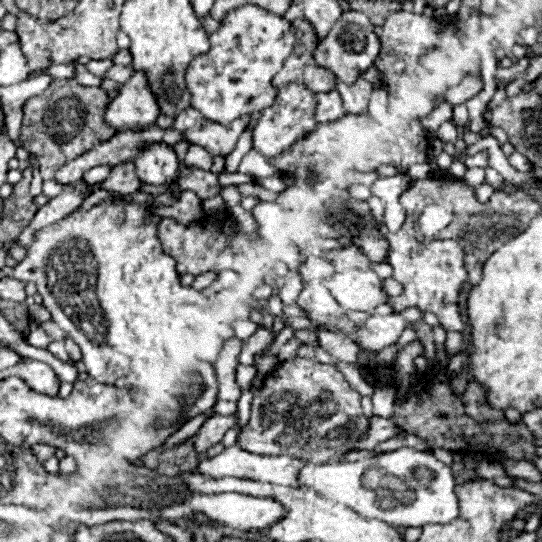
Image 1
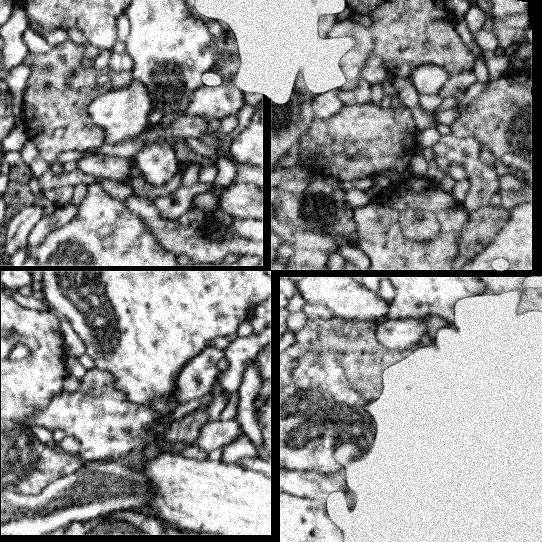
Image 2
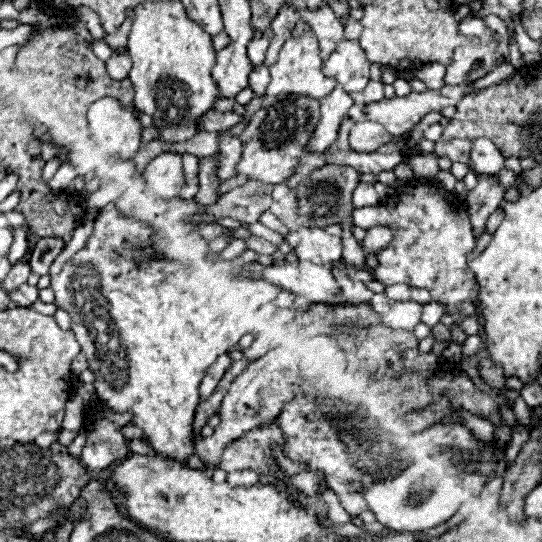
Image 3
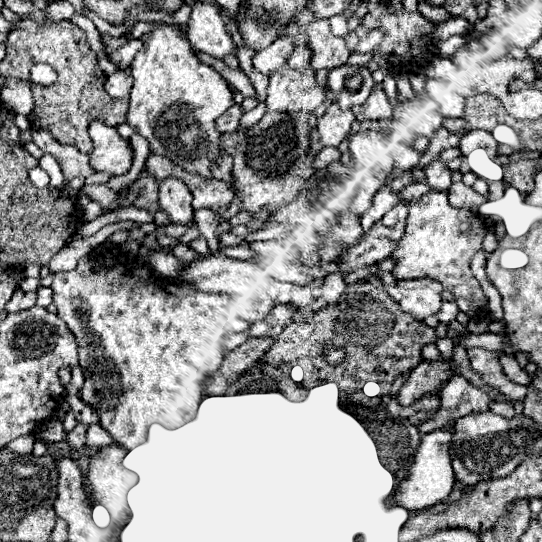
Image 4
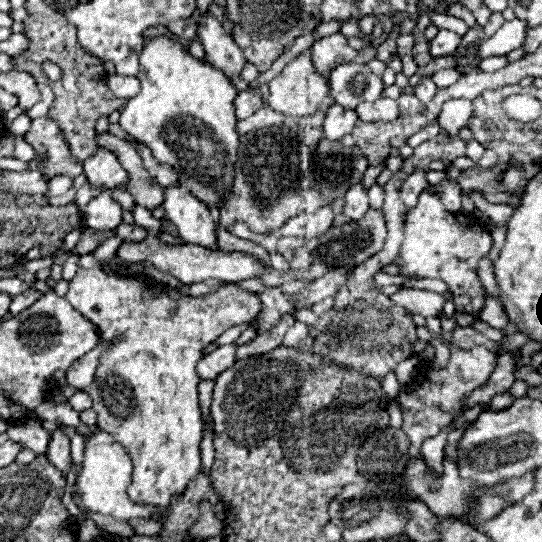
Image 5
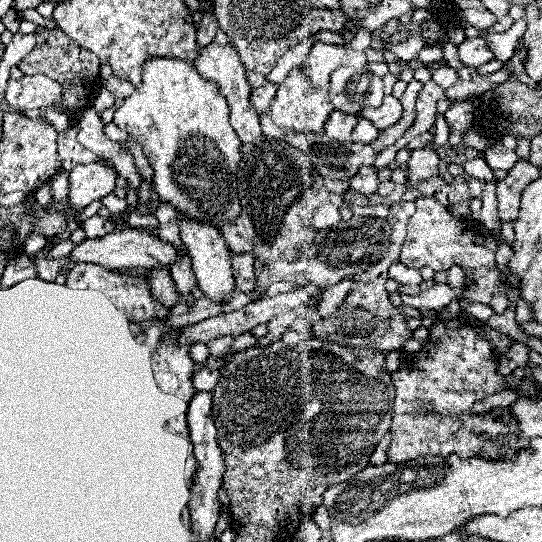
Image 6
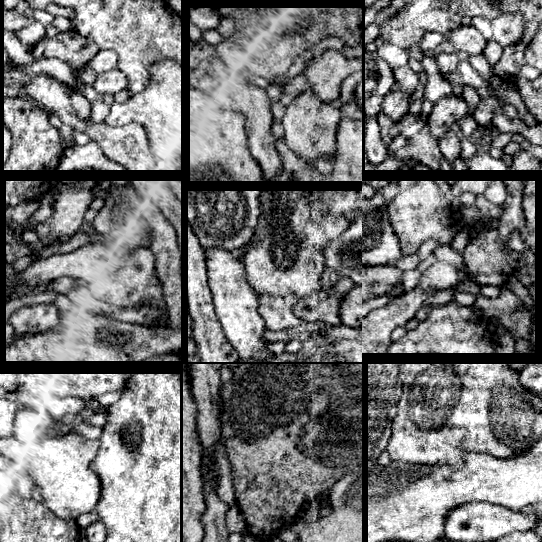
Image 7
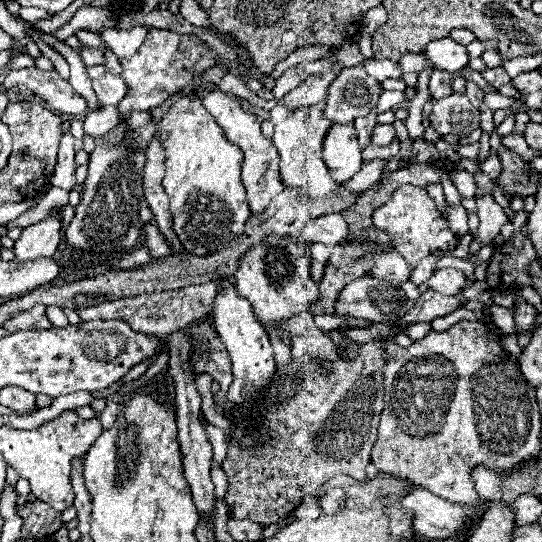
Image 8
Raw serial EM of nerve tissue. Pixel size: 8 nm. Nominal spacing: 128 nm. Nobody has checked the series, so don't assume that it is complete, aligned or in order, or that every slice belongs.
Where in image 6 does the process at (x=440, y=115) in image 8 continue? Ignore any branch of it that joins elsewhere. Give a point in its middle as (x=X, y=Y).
(x=424, y=163)

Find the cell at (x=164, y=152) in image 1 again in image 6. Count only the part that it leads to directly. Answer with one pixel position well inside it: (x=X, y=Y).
(x=212, y=261)

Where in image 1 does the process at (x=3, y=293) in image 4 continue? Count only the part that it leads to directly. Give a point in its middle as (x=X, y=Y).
(x=60, y=207)

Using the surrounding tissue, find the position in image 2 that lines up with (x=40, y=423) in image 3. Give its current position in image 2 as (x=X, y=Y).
(x=35, y=410)

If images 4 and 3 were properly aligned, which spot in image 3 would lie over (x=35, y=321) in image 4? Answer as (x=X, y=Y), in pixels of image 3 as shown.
(x=44, y=321)

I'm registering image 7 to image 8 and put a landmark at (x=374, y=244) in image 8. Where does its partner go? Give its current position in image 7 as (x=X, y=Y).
(x=369, y=230)

